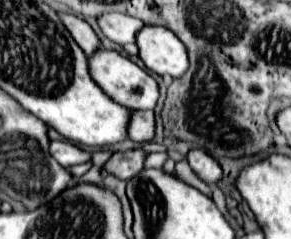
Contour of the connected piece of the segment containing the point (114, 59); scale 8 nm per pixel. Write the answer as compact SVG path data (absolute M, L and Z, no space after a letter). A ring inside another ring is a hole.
M101 48L99 52L95 52L89 58L89 70L91 70L91 78L103 88L105 94L109 94L115 102L125 104L131 110L155 110L157 100L159 100L159 86L155 82L155 78L151 78L143 68L139 68L135 62L131 62L129 58L121 56L119 52L113 50L105 50Z

